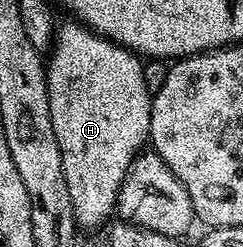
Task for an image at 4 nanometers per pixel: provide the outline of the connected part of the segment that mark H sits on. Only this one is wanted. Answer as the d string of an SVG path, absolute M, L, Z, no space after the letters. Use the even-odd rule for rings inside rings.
M75 19L55 26L51 53L52 58L49 56L46 61L50 123L54 123L54 135L62 151L62 171L66 175L66 187L70 187L70 203L74 203L76 224L81 230L92 229L108 216L113 216L130 163L149 140L152 95L147 93L143 78L145 62L132 50L100 36Z

